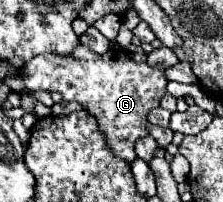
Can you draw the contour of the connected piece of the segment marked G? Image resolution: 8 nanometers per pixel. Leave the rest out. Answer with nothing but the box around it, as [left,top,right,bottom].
[21,45,167,161]

